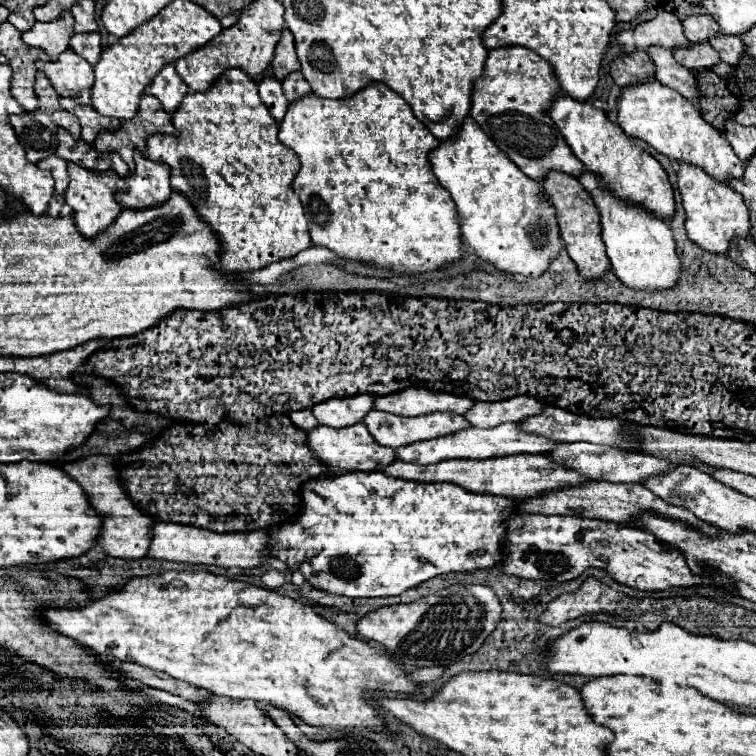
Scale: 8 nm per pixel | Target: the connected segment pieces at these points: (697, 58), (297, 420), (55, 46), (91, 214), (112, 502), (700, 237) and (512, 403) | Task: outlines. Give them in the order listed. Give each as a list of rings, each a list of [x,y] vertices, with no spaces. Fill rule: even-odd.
[[[692,42],[690,48],[674,48],[674,58],[694,70],[694,68],[712,68],[720,58],[718,52],[714,52],[714,48],[710,46],[710,42]]]
[[[310,410],[292,412],[292,414],[290,414],[290,420],[292,420],[292,424],[296,424],[296,428],[302,428],[302,430],[310,430],[310,428],[318,426],[318,420],[312,416]]]
[[[66,10],[54,22],[36,22],[30,30],[22,32],[22,40],[28,46],[42,48],[50,56],[50,60],[56,60],[58,54],[62,54],[68,48],[68,40],[74,34],[72,24],[74,24],[74,18]]]
[[[68,164],[68,174],[70,184],[64,194],[64,200],[74,212],[74,222],[78,224],[78,230],[84,236],[96,236],[120,214],[120,204],[116,202],[114,192],[124,190],[126,184],[116,172],[90,172],[88,168],[78,168],[78,164]]]
[[[86,456],[62,464],[62,470],[68,472],[68,476],[84,488],[90,506],[98,512],[102,520],[96,544],[102,546],[106,554],[116,558],[144,558],[150,546],[150,526],[154,524],[154,520],[144,512],[140,512],[134,504],[130,504],[132,500],[126,496],[124,488],[118,482],[118,472],[114,468],[114,462],[116,462],[114,456]]]
[[[680,164],[678,190],[686,212],[684,226],[686,226],[688,238],[694,240],[698,246],[716,254],[726,254],[728,244],[734,236],[748,236],[750,224],[748,224],[746,204],[742,196],[734,192],[728,184],[718,184],[718,180],[712,180],[712,176],[706,176],[706,172],[702,172],[702,168],[694,164]]]
[[[514,396],[510,400],[498,402],[476,402],[470,412],[464,414],[464,418],[470,422],[470,426],[492,428],[502,422],[520,422],[532,414],[538,414],[540,410],[540,400],[534,400],[530,396]]]

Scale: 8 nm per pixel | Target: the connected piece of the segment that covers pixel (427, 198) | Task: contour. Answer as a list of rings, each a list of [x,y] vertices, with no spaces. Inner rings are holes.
[[[374,82],[358,90],[356,96],[342,100],[320,98],[316,94],[302,96],[302,100],[288,104],[278,128],[278,140],[286,148],[292,148],[302,164],[292,188],[300,196],[316,246],[330,248],[342,258],[374,262],[408,274],[436,270],[462,256],[456,206],[432,174],[424,150],[426,146],[428,152],[436,148],[438,140],[392,88]]]

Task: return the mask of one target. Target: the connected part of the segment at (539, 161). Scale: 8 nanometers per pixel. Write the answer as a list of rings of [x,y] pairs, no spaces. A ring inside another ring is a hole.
[[[522,46],[488,50],[482,76],[472,90],[470,116],[490,136],[490,140],[510,156],[510,160],[532,180],[542,180],[550,168],[578,176],[584,166],[566,144],[550,118],[550,102],[560,92],[552,66],[538,54]]]

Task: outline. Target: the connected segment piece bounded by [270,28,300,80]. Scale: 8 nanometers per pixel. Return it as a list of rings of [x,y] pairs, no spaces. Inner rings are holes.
[[[288,28],[282,30],[282,38],[278,42],[278,48],[274,50],[274,60],[270,62],[270,68],[278,80],[284,80],[290,72],[300,68],[300,62],[294,52],[294,36]]]

